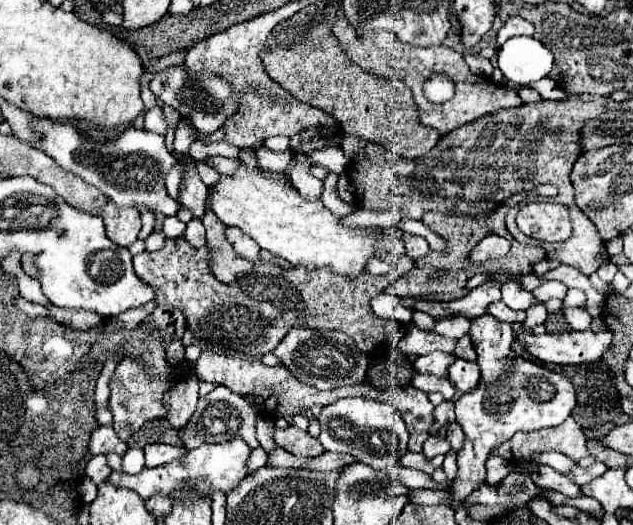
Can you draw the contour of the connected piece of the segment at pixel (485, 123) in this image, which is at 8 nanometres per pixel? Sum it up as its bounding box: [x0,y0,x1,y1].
[346,95,616,275]

